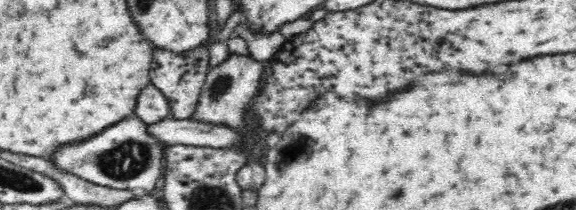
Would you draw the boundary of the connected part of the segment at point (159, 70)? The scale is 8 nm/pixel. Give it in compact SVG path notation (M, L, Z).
M202 44L178 53L155 47L153 58L154 62L149 71L150 82L168 99L169 116L178 120L190 119L196 110L202 87L211 70L208 48Z

